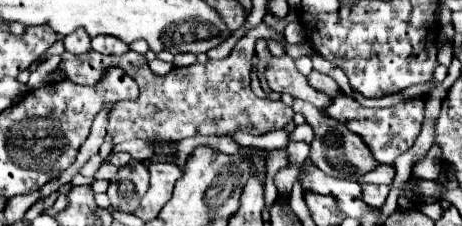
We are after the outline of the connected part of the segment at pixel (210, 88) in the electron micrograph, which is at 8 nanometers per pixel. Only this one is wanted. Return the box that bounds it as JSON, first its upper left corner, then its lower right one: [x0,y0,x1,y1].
[107,22,293,144]

